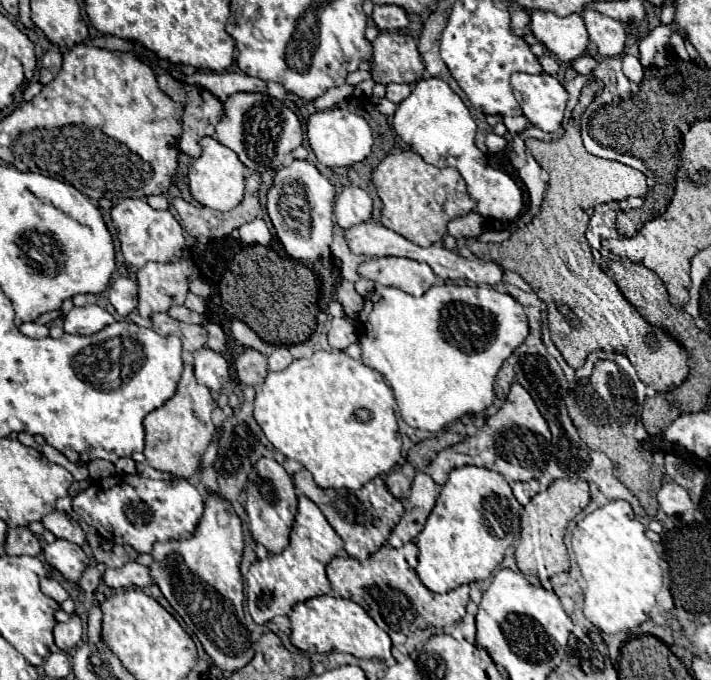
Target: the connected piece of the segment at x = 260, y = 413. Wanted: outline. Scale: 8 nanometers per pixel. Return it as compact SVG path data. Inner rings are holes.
M315 351L309 359L295 359L295 361L293 361L287 369L283 369L283 371L277 371L277 373L275 373L275 371L269 371L269 373L267 373L263 385L257 389L253 415L255 415L255 421L259 423L259 427L263 429L265 437L273 443L273 447L275 447L277 451L281 451L285 457L299 461L299 463L313 475L313 479L315 479L315 483L317 483L319 487L323 487L323 489L327 489L327 487L331 487L331 489L341 489L341 487L345 487L345 489L361 489L361 487L363 487L367 481L371 481L375 475L381 475L381 473L391 471L391 467L393 467L393 465L399 461L399 457L401 457L401 437L397 439L397 433L399 433L399 431L397 431L397 421L395 421L393 403L395 403L393 393L391 393L391 389L387 387L383 375L381 375L379 371L363 365L361 361L351 359L351 357L349 357L347 353L343 353L343 351Z

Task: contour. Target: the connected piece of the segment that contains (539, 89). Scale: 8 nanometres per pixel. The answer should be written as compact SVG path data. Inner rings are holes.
M513 73L511 87L523 109L523 115L535 127L547 133L555 133L561 127L567 105L567 91L555 77L549 73Z

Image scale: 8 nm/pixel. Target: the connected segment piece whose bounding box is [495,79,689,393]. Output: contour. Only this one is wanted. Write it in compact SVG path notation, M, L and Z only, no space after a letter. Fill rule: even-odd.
M595 79L583 87L579 103L573 109L573 119L563 137L557 141L525 141L535 161L547 171L548 187L540 212L532 221L515 229L507 241L495 245L495 261L503 269L519 273L535 289L539 299L545 301L551 339L569 367L581 369L587 355L595 349L617 351L629 357L645 385L653 387L657 393L667 393L679 387L689 375L685 349L663 329L651 327L639 315L639 311L621 295L617 283L593 261L591 247L585 239L585 229L589 225L589 213L585 207L647 195L647 183L641 171L619 161L595 157L583 147L579 119L595 99L597 91L599 85Z

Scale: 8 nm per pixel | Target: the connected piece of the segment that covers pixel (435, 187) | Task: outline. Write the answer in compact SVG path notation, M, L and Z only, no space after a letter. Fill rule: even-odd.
M412 150L389 153L373 171L373 185L383 201L381 223L421 247L441 241L447 235L447 223L453 217L475 209L475 201L469 197L457 169L433 167Z

